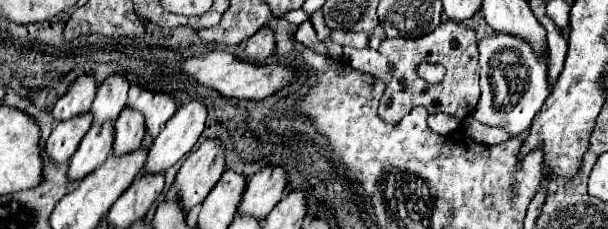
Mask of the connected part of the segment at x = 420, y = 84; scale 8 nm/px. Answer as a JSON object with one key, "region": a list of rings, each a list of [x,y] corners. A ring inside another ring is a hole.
{"region":[[[455,21],[441,23],[433,33],[423,35],[419,39],[383,39],[379,45],[381,55],[389,59],[395,69],[391,83],[385,87],[381,99],[381,119],[385,123],[401,121],[413,107],[423,105],[429,113],[447,113],[455,119],[467,119],[473,115],[473,109],[479,101],[479,61],[475,47],[475,31],[463,27]],[[421,63],[439,63],[445,65],[447,77],[437,85],[423,81],[417,75],[417,67]]]}

